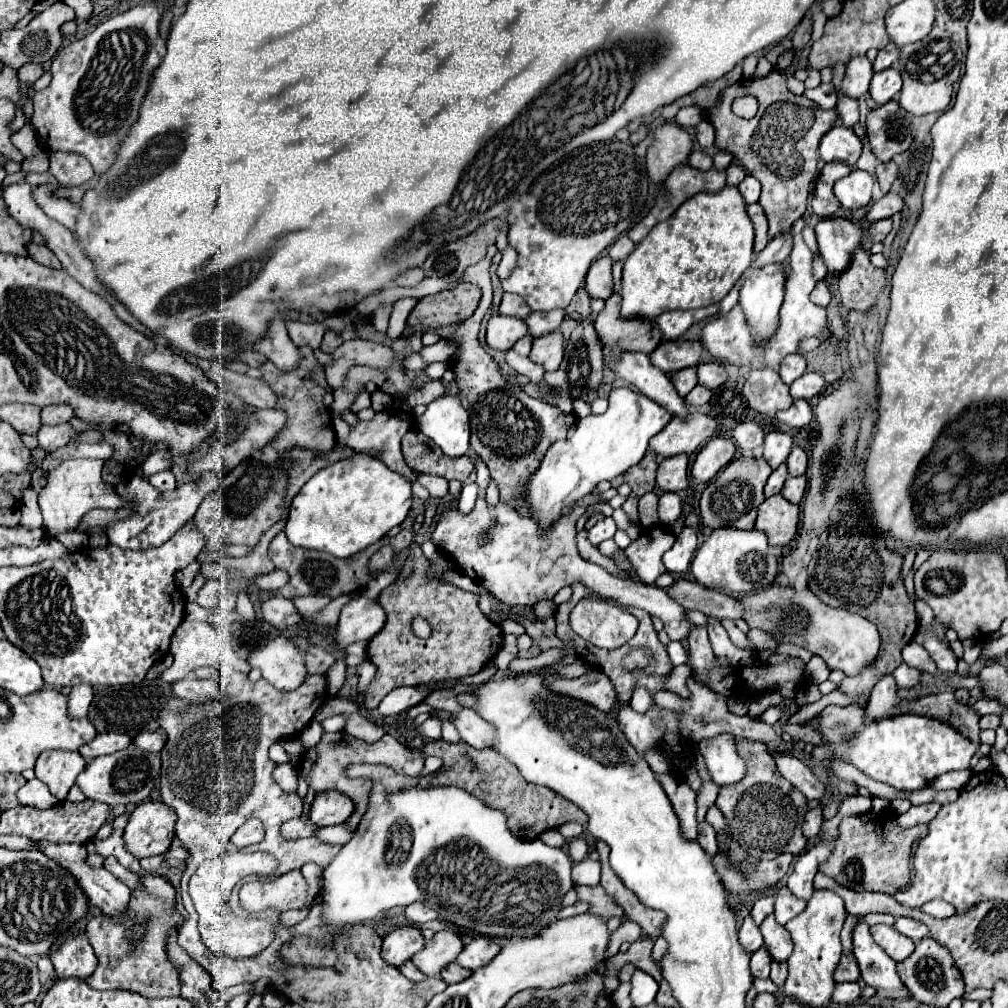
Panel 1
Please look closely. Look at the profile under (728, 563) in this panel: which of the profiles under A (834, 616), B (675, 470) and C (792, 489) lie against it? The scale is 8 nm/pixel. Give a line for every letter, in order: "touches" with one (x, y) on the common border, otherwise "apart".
A: touches (759, 590)
B: apart
C: apart

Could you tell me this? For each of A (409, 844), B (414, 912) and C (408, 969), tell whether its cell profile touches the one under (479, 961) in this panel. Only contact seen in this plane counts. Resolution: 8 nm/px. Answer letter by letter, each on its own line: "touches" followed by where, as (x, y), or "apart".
A: touches (487, 936)
B: apart
C: apart

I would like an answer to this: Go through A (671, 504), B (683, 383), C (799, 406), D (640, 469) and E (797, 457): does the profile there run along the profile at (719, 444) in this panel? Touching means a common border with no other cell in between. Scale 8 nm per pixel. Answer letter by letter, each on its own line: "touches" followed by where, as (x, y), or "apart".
A: apart
B: apart
C: apart
D: apart
E: apart

